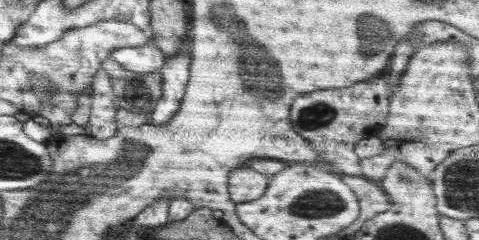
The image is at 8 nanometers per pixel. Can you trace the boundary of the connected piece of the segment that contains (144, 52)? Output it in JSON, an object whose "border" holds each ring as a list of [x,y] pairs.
{"border":[[[152,37],[144,45],[114,50],[109,59],[117,61],[128,71],[153,73],[154,75],[166,62],[165,55],[155,46]]]}

